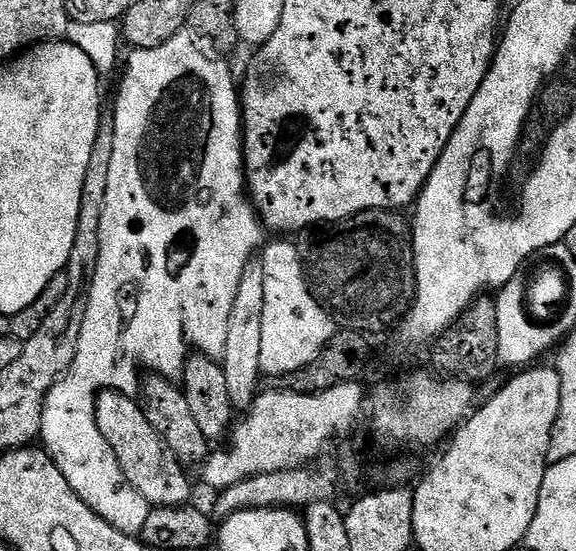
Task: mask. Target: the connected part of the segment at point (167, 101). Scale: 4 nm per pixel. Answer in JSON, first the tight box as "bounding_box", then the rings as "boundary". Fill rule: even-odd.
{"bounding_box":[39,31,263,535],"boundary":[[[182,31],[159,47],[133,49],[130,52],[129,66],[125,69],[125,78],[122,79],[121,90],[117,93],[117,106],[112,106],[111,109],[115,115],[115,151],[111,155],[111,175],[107,175],[107,199],[103,203],[103,219],[99,223],[99,267],[95,267],[95,279],[87,303],[87,315],[83,319],[83,331],[79,331],[79,347],[75,359],[60,381],[55,383],[55,387],[51,387],[43,403],[39,441],[45,452],[57,464],[59,471],[63,471],[63,479],[71,483],[71,491],[75,491],[75,495],[79,495],[79,499],[83,499],[83,503],[87,503],[87,507],[95,511],[95,515],[130,535],[140,534],[143,523],[147,523],[151,506],[147,499],[143,499],[143,495],[139,495],[139,491],[135,491],[135,487],[131,487],[131,483],[127,483],[119,467],[119,459],[115,459],[115,451],[111,451],[111,443],[107,443],[107,439],[103,439],[99,431],[99,423],[95,419],[97,394],[107,389],[115,389],[119,393],[130,395],[136,394],[139,389],[139,377],[137,381],[136,375],[133,374],[133,361],[149,369],[145,371],[150,374],[177,379],[184,374],[185,361],[191,351],[220,359],[227,344],[227,322],[231,316],[231,307],[235,303],[235,294],[239,291],[239,279],[243,277],[247,263],[254,260],[262,244],[263,226],[257,210],[253,208],[247,196],[245,184],[239,89],[235,81],[233,85],[232,71],[223,62],[216,61],[221,59],[216,56],[208,57],[200,47],[202,48],[192,32]]]}

